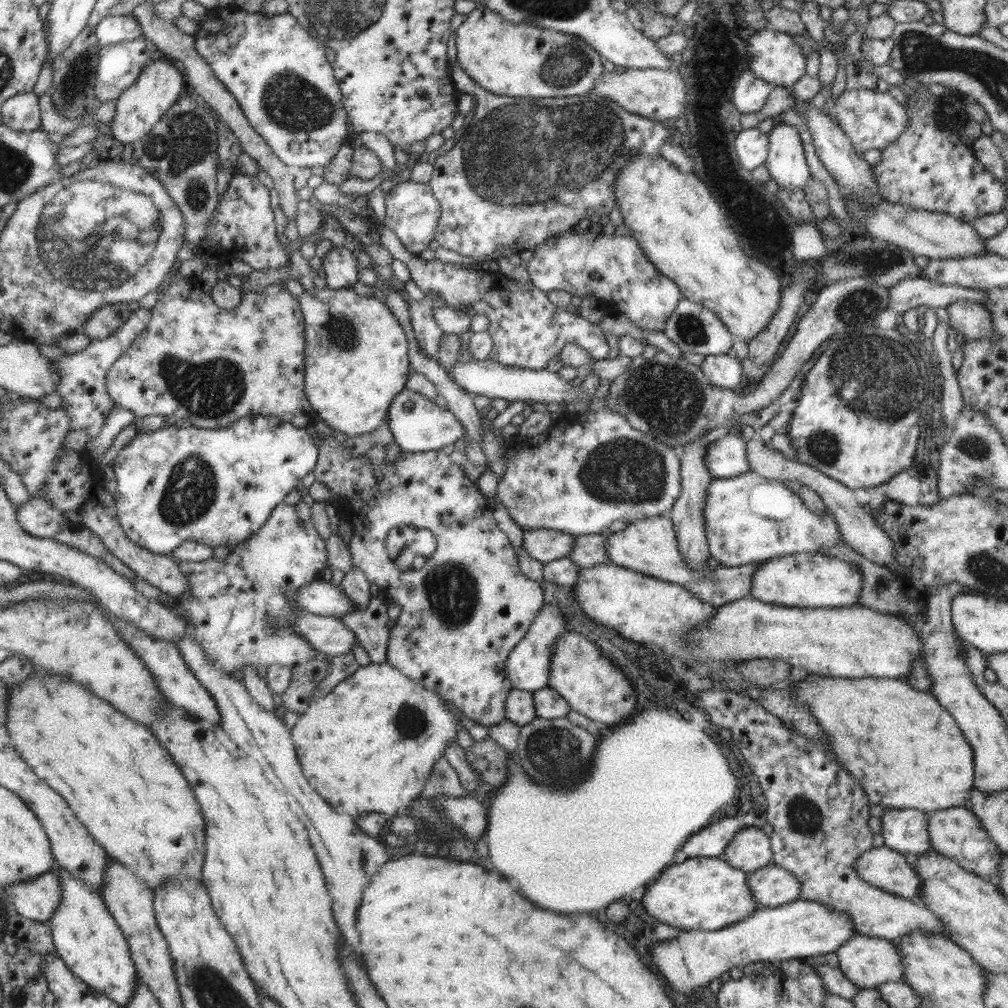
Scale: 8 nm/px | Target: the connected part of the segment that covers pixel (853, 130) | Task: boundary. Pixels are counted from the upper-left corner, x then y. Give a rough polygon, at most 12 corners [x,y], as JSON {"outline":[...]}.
{"outline":[[845,90],[840,128],[856,154],[882,151],[909,114],[886,92]]}

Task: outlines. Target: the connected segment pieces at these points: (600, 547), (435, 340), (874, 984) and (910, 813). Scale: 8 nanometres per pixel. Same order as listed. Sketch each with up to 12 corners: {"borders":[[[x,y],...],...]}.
{"borders":[[[575,536],[571,558],[584,568],[612,564],[607,537]],[[408,299],[412,330],[420,350],[438,358],[444,332],[425,299]],[[854,934],[833,955],[862,990],[904,980],[892,940]],[[889,807],[886,846],[908,858],[934,851],[924,811]]]}

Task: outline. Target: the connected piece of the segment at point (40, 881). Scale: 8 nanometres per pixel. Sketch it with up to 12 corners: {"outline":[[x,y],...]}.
{"outline":[[57,870],[5,886],[22,916],[47,924],[61,899]]}

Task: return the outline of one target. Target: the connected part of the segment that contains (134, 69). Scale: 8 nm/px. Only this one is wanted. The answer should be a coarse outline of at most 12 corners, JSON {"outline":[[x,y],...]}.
{"outline":[[143,38],[98,52],[94,93],[116,100],[151,61]]}

